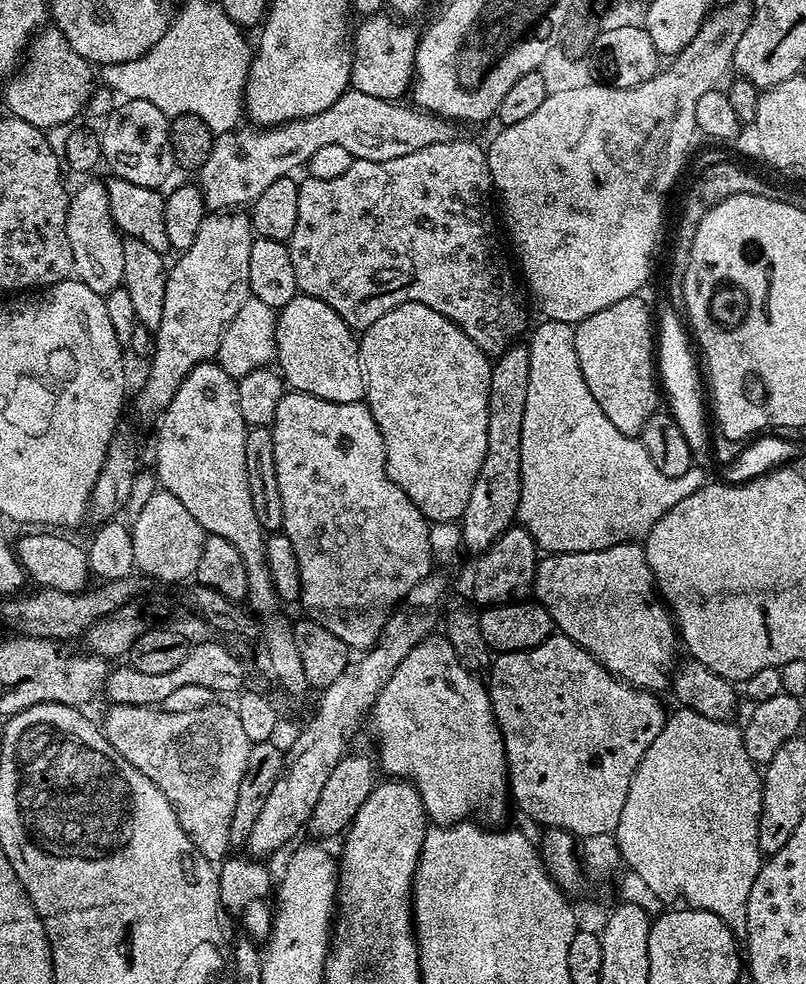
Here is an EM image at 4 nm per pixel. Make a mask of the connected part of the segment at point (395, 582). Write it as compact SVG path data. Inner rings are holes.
M285 391L282 402L278 402L276 416L271 422L272 437L274 438L274 470L278 478L278 490L282 493L282 518L284 527L282 534L290 538L294 545L294 555L298 557L298 570L302 574L299 603L304 604L307 619L318 622L342 638L342 642L349 650L363 650L370 648L373 642L382 634L382 626L386 626L386 618L396 609L400 599L409 592L422 578L426 578L433 571L434 557L430 550L430 521L410 502L410 498L388 476L386 466L386 450L382 442L382 434L370 414L367 403L361 402L330 402L305 392Z

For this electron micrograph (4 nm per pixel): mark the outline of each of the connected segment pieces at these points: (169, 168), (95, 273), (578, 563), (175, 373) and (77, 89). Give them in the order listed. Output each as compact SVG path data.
M124 100L104 120L104 129L99 129L100 154L103 163L108 164L113 177L134 182L134 186L146 186L147 188L159 189L160 184L168 180L168 175L174 172L172 147L170 146L170 134L168 133L169 117L158 110L158 106L150 106L150 102L141 100Z
M88 178L77 192L73 191L68 198L68 213L66 214L66 238L70 238L70 254L72 255L72 271L75 279L80 280L94 294L105 297L113 289L124 283L122 274L122 246L125 237L116 227L110 214L108 190L105 181Z
M629 542L627 544L615 544L609 548L598 550L586 550L585 552L557 552L555 554L544 554L536 562L536 582L534 585L534 596L542 607L552 616L552 623L563 635L569 636L578 646L582 646L595 660L602 665L606 671L617 676L619 680L632 685L633 688L646 688L649 692L659 693L660 688L667 689L670 684L670 669L673 667L675 648L678 648L678 629L676 621L672 618L668 605L658 595L656 579L648 565L648 558L644 553L643 543Z
M212 212L205 215L194 245L169 267L162 317L153 335L152 368L136 400L140 413L161 413L186 374L219 353L221 334L251 295L247 278L253 239L251 219L245 213Z
M45 27L28 41L19 71L3 81L4 104L8 107L5 109L11 115L30 122L30 126L45 130L56 128L59 124L71 125L71 120L87 106L92 96L92 76L94 80L93 65L72 49L70 42L66 42L56 27Z

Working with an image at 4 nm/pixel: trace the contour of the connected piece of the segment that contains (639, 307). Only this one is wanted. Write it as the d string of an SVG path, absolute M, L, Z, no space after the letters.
M643 295L622 298L622 302L614 302L614 306L606 306L606 310L598 310L598 314L590 314L590 318L575 325L574 350L578 354L578 366L582 366L582 378L586 378L586 386L590 386L590 394L594 394L594 402L602 406L602 414L622 430L622 434L636 436L646 426L646 418L661 407L661 389L658 387L658 360L654 355L654 312L648 309Z

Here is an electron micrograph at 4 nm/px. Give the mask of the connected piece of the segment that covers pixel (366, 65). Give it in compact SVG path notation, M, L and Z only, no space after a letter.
M384 14L363 17L359 23L351 37L351 87L362 94L370 94L370 98L399 101L403 97L400 95L411 89L414 79L418 32L403 28L399 19Z

